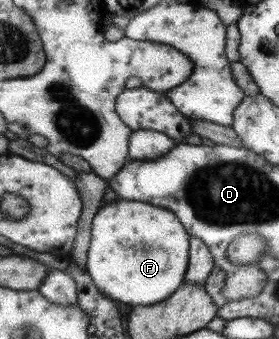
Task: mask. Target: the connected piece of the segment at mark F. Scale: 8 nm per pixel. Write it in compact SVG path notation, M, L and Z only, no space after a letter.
M116 198L102 204L92 220L92 233L89 242L85 269L93 278L98 290L112 301L118 300L130 306L150 306L164 301L175 292L185 280L186 258L189 258L189 233L181 222L168 210L150 206L150 203L120 200Z

